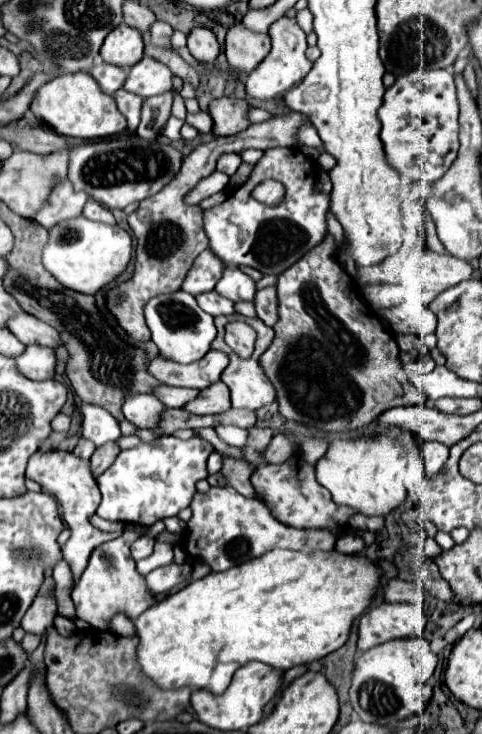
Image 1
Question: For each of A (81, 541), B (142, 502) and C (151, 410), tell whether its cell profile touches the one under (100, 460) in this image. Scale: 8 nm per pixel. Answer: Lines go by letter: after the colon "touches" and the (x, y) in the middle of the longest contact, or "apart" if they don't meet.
A: touches (91, 471)
B: touches (110, 464)
C: apart

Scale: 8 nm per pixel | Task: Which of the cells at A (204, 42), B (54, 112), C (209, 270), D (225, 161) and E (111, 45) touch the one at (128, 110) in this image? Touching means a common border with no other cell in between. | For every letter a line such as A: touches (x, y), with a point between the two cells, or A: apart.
A: apart
B: touches (121, 112)
C: apart
D: apart
E: apart

